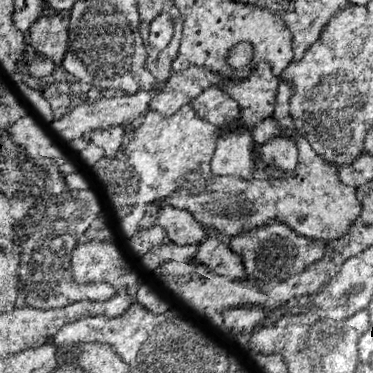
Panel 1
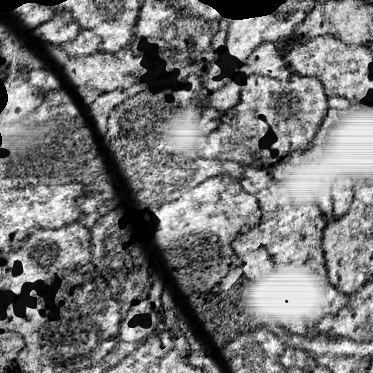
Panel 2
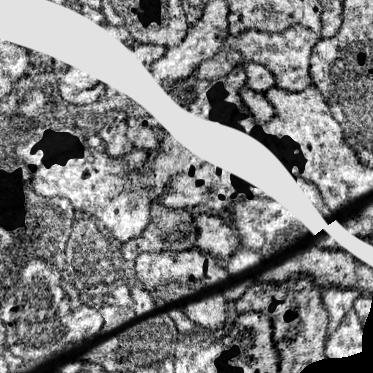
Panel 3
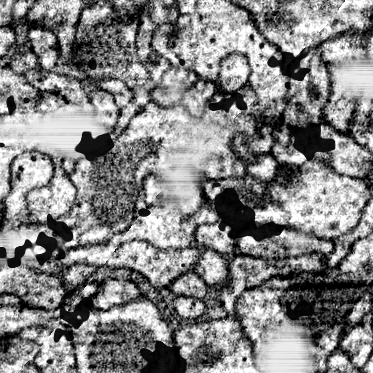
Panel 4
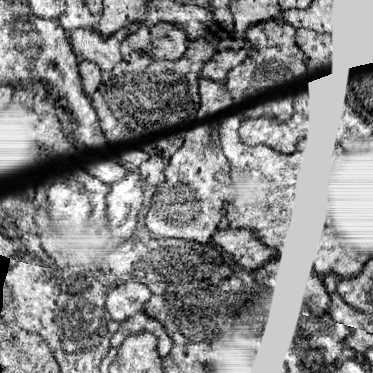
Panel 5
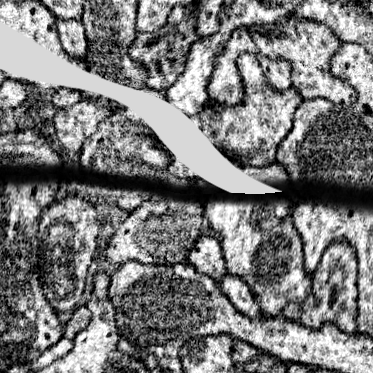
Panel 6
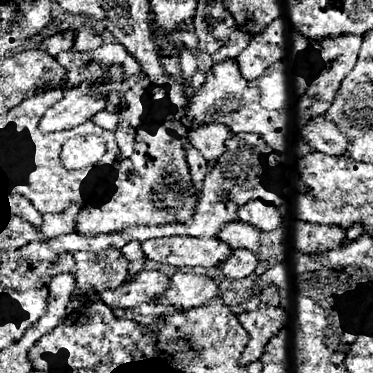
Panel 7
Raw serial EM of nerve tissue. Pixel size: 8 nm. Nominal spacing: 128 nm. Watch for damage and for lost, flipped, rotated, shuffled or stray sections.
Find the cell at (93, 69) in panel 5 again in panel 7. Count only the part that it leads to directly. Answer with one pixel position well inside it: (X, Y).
(63, 41)

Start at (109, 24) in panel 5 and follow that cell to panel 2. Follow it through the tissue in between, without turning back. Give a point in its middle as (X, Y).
(156, 21)

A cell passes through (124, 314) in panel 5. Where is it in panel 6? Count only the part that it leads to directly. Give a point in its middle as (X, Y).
(80, 320)

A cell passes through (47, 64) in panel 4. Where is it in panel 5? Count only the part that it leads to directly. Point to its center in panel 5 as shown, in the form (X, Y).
(77, 16)

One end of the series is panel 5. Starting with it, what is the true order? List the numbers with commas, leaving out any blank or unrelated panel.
5, 2, 6, 3, 1, 4, 7

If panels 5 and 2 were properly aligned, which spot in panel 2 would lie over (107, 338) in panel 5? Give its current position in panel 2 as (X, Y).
(107, 358)

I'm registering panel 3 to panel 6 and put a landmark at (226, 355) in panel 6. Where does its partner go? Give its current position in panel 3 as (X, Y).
(230, 306)

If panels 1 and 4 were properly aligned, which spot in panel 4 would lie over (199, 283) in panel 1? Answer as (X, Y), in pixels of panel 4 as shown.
(183, 248)

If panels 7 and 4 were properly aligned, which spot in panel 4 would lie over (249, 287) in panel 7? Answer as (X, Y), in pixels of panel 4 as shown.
(190, 298)

